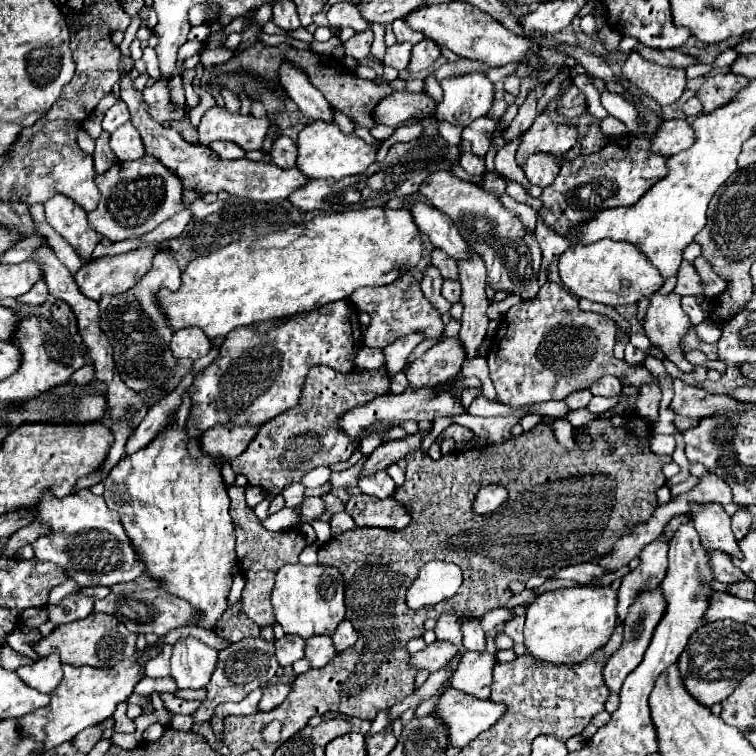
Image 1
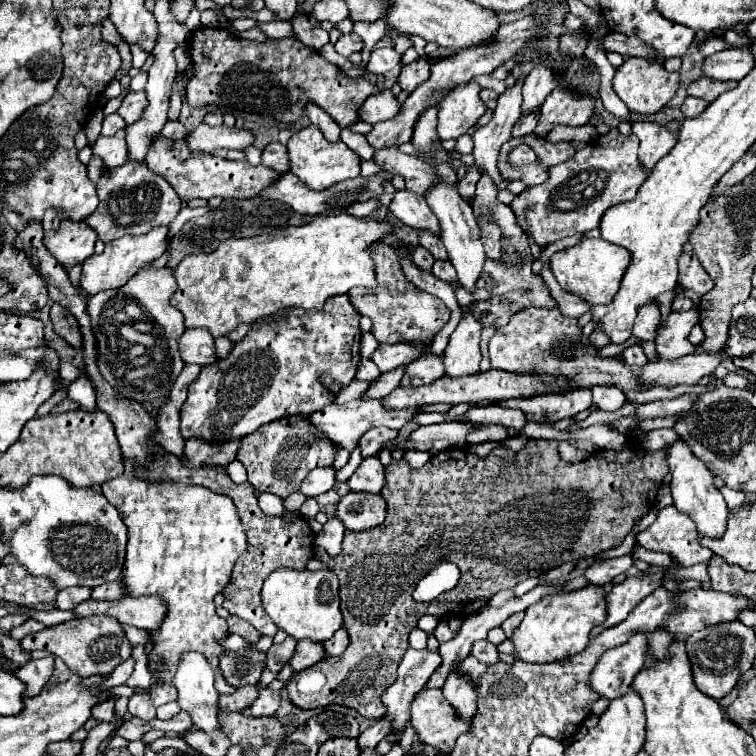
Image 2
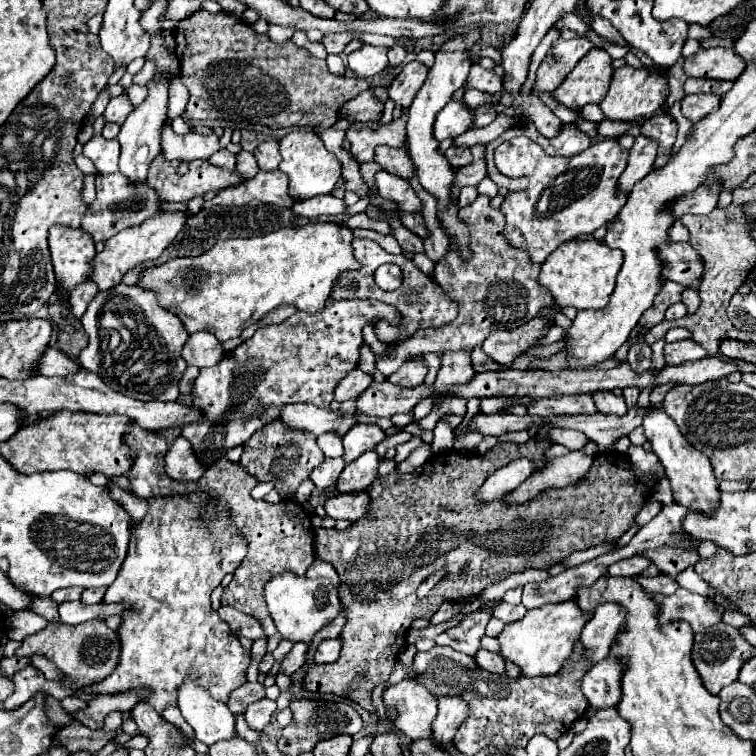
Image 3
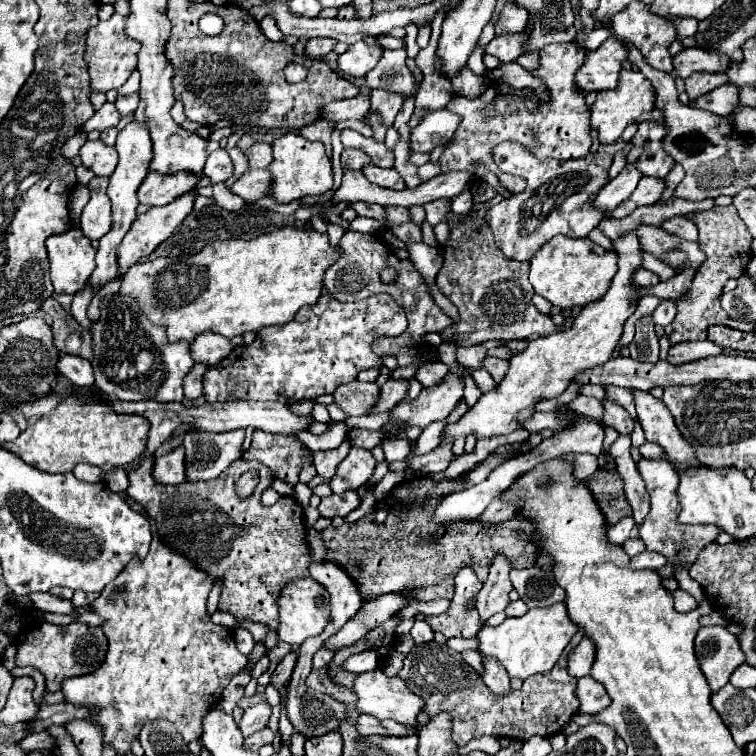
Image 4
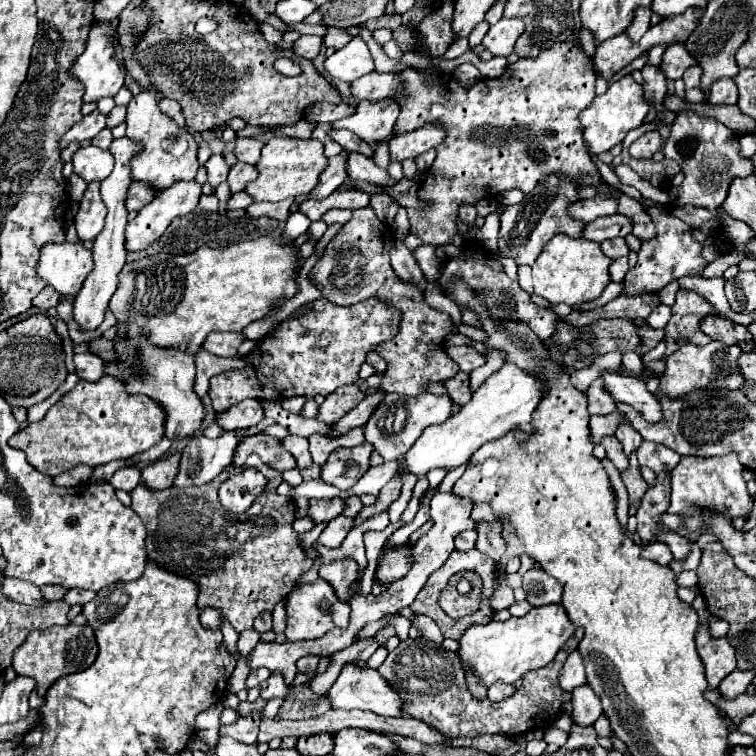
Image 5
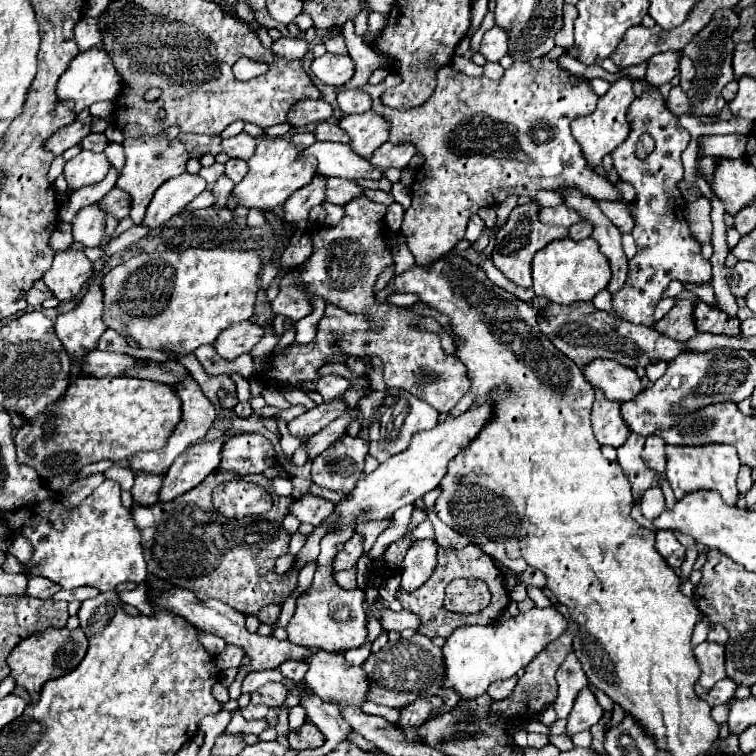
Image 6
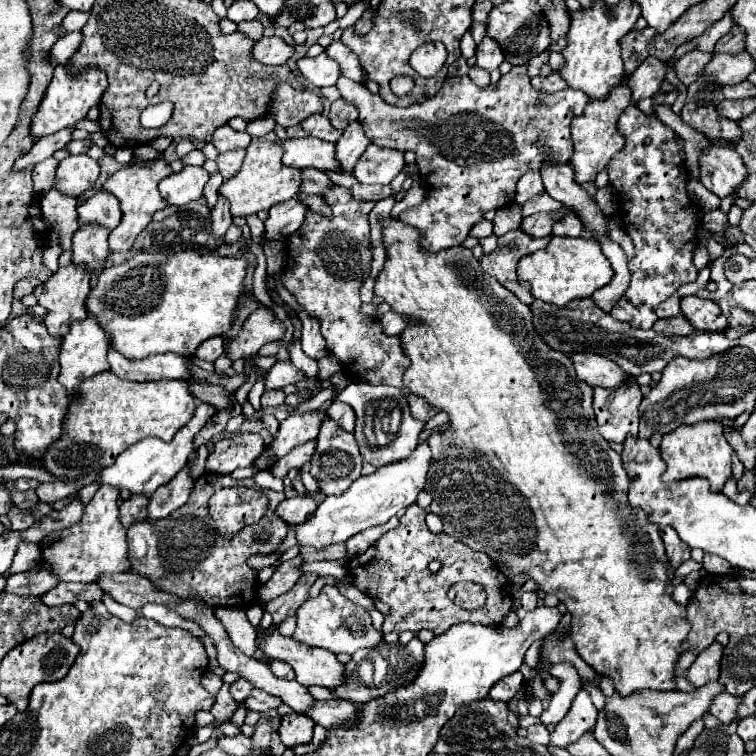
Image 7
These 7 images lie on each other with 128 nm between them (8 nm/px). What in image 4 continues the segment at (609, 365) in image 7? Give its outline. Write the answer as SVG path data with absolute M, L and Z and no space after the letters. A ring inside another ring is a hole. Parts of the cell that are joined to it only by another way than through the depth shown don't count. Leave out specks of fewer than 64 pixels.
M632 390L632 396L638 412L638 422L644 428L646 440L660 444L668 452L670 460L676 464L678 472L690 466L698 466L694 450L678 432L670 410L664 408L664 402L654 398L650 392Z

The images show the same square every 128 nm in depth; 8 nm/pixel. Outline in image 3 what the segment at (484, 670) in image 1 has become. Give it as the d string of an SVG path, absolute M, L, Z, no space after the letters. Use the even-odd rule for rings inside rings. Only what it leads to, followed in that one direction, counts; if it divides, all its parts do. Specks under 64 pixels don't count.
M444 696L438 700L438 714L432 722L432 744L442 752L452 748L458 726L468 716L468 704L458 696Z

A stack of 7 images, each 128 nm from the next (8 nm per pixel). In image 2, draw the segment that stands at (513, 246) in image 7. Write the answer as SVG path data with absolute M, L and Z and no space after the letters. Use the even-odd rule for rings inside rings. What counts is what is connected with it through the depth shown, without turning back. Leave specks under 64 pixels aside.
M612 128L596 142L578 150L564 164L548 168L548 180L544 184L528 186L510 202L510 208L516 214L522 232L540 248L544 248L554 240L598 228L602 214L610 206L632 200L640 184L648 178L648 172L642 170L638 164L636 152L636 136L624 138L616 128ZM516 146L516 148L512 148L510 150L510 154L508 154L508 162L512 164L512 166L526 166L526 164L534 164L536 162L536 154L532 152L532 148L530 146Z

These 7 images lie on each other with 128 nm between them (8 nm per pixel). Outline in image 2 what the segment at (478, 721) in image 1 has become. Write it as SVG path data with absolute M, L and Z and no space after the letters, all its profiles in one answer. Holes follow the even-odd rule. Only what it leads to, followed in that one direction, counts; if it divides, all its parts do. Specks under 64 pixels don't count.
M438 688L420 690L412 700L410 716L420 742L438 748L442 754L450 754L456 738L468 730L468 724L456 720Z

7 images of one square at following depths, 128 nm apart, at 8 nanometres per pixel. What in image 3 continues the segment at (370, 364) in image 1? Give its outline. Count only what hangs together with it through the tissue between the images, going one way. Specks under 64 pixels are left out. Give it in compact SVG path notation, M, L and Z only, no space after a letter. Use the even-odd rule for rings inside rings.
M478 196L470 206L458 210L458 216L460 220L464 220L464 224L468 224L470 230L468 248L472 252L472 260L460 260L460 248L456 248L456 240L448 236L450 250L434 266L434 280L458 304L458 316L454 322L442 328L428 328L416 332L412 338L398 342L394 346L392 356L378 358L376 364L384 376L396 372L408 360L408 356L414 354L434 352L442 356L444 352L458 352L458 350L472 352L490 336L490 332L496 332L498 328L504 330L520 328L520 324L532 320L543 307L556 305L550 292L537 281L540 264L530 262L526 252L516 250L504 240L502 236L504 216L500 210L490 208L488 196ZM520 285L523 286L524 294L520 294Z

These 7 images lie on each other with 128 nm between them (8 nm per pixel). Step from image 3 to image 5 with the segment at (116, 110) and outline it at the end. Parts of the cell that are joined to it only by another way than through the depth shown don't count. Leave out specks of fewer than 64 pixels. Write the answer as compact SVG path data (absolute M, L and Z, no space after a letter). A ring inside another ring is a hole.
M94 110L92 114L84 116L78 124L74 124L58 142L58 148L68 148L68 144L72 142L82 142L82 140L90 140L94 138L102 128L106 128L106 116L100 114L98 110Z

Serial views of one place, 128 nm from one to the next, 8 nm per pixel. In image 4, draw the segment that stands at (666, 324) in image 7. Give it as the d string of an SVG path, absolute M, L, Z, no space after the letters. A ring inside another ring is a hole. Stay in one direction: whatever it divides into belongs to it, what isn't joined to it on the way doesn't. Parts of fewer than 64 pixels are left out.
M714 206L708 212L700 212L694 218L694 224L700 230L700 240L698 246L702 248L702 252L706 254L704 264L700 266L698 274L692 280L690 290L674 300L678 314L672 322L674 332L668 336L670 344L680 344L680 342L688 342L688 340L706 340L706 328L710 324L724 324L736 330L746 330L752 332L754 326L748 322L740 322L740 320L732 320L722 306L718 306L720 294L724 284L730 278L738 278L740 274L746 272L746 266L750 262L750 242L752 236L748 236L748 228L744 228L744 222L738 218L738 212L734 210L734 206Z

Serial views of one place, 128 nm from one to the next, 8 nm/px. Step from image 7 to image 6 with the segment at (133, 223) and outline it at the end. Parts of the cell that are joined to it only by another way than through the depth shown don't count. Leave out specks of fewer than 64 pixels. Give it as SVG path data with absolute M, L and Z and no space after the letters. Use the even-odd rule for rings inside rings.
M142 136L142 138L132 138L122 142L126 150L126 164L120 172L120 178L116 182L116 188L124 190L130 194L130 218L134 224L144 222L144 212L158 190L160 184L164 184L168 178L180 176L186 172L186 160L188 160L188 148L176 138L176 140L166 140L162 136Z

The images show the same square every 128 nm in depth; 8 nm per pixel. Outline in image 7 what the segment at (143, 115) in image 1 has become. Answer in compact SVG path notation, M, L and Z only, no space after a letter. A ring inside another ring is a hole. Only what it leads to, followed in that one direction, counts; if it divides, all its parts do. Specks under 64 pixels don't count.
M98 190L90 200L78 206L78 224L80 226L98 224L98 226L112 230L118 226L120 216L122 212L120 212L118 200L112 194L102 192L102 190Z

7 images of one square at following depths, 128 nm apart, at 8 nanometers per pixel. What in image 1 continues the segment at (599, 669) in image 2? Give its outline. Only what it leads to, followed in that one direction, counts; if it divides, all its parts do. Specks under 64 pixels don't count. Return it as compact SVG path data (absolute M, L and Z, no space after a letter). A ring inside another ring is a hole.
M656 588L654 592L642 592L636 598L636 602L632 604L632 608L628 608L628 616L624 620L624 642L622 642L620 650L614 652L604 666L604 682L606 682L606 686L612 694L620 692L626 676L642 662L642 656L644 656L644 652L650 644L650 638L652 638L652 632L654 632L656 624L660 622L662 614L664 614L664 608L666 608L666 604L664 604L664 598L660 594L660 588Z

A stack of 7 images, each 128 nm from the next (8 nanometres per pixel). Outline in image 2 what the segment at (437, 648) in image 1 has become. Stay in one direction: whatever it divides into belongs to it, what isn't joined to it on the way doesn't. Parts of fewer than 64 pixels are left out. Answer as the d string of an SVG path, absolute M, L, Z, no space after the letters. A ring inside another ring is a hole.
M408 648L398 666L398 680L384 690L382 704L386 706L386 718L392 724L390 734L404 734L410 722L410 702L418 690L422 690L428 678L436 672L442 658L438 652Z

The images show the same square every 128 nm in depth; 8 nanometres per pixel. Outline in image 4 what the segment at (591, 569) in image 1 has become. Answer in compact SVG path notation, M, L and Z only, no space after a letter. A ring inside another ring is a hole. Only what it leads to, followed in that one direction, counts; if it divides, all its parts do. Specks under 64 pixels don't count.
M644 550L640 556L634 556L632 558L632 568L662 568L666 564L664 556L660 556L658 552L650 552L650 550Z

